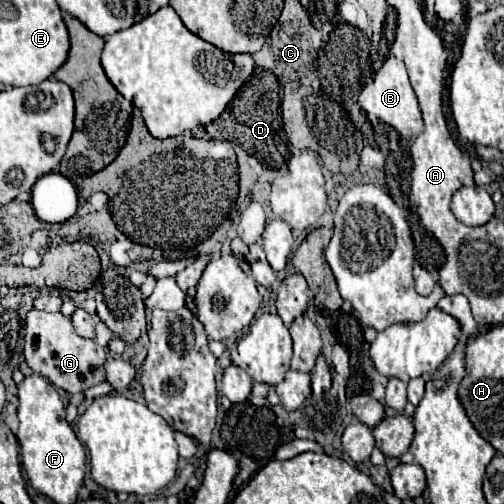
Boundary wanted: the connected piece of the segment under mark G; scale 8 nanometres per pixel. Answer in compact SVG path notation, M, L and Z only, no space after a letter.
M38 309L28 313L24 327L24 357L32 371L40 373L52 385L68 393L82 393L84 389L102 383L106 377L106 351L92 339L78 337L70 325L70 319L62 313L46 313Z

